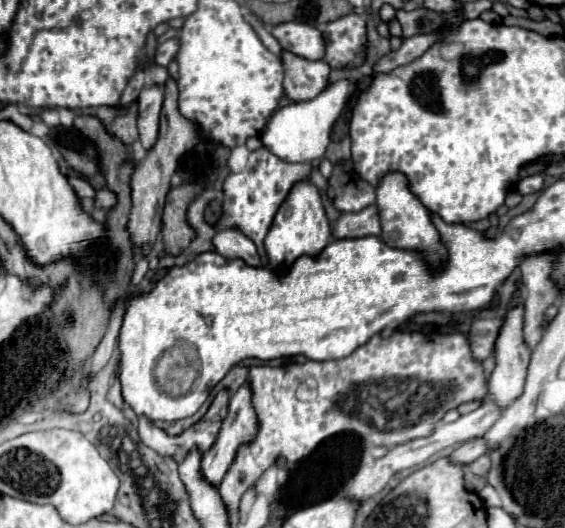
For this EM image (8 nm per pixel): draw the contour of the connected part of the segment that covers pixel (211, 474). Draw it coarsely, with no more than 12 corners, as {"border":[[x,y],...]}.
{"border":[[250,387],[228,403],[202,473],[220,485],[242,443],[258,431]]}

